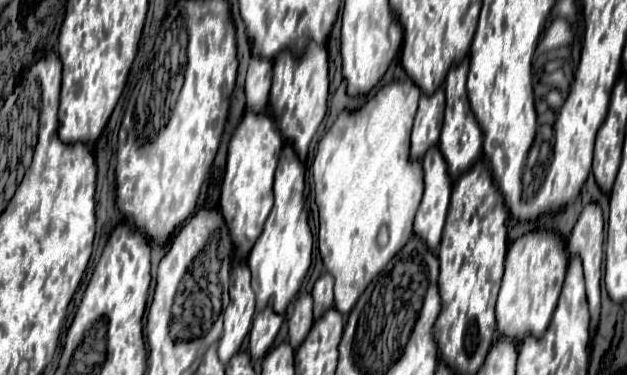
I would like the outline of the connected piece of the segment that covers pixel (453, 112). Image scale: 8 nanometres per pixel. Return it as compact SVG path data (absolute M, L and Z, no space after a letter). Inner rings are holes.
M463 58L457 66L451 66L445 78L445 118L443 118L443 128L441 128L441 138L439 138L439 150L447 162L449 176L455 180L459 178L465 170L473 166L481 152L481 128L477 120L469 112L469 102L467 102L467 90L465 90L465 80L469 72L469 62Z

